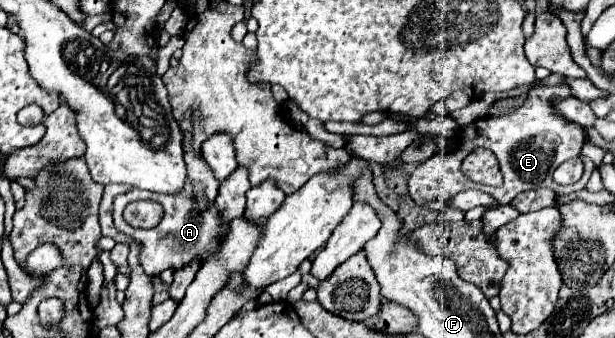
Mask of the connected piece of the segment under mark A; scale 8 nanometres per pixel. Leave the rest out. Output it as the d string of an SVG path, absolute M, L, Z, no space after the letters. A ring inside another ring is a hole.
M188 149L184 153L184 159L186 159L186 165L188 165L188 181L186 181L186 187L180 193L162 195L162 193L132 189L124 195L118 195L116 201L114 201L114 225L122 233L126 233L126 235L130 235L130 237L134 237L136 241L142 243L140 263L150 277L160 275L168 267L174 269L174 271L180 269L180 267L186 267L196 257L200 257L204 261L210 253L216 251L220 239L228 233L228 225L220 227L218 209L214 207L214 197L218 193L218 181L214 179L210 167L202 159L202 155L194 153L192 149ZM134 201L156 201L156 203L160 203L162 209L164 209L160 223L156 227L150 227L150 229L134 229L132 225L128 225L122 211L126 209L126 205L130 205Z

